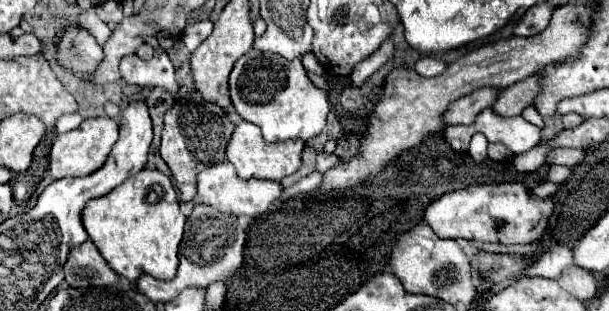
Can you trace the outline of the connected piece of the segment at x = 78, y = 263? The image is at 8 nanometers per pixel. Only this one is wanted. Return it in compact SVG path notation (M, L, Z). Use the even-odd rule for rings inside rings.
M86 240L78 248L72 248L66 262L66 282L70 286L110 286L118 280L120 276L108 266L92 240Z

